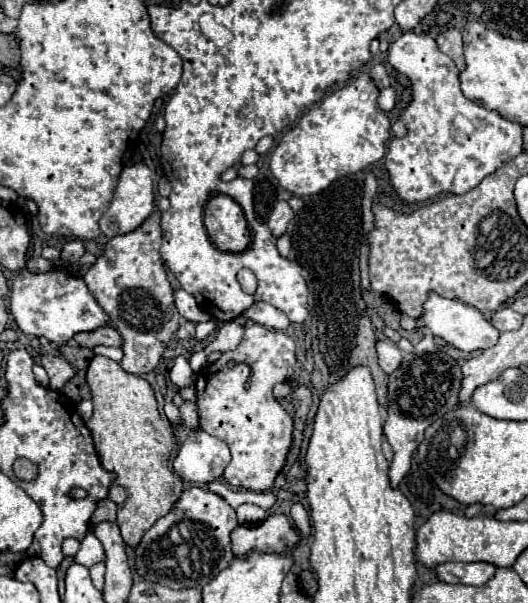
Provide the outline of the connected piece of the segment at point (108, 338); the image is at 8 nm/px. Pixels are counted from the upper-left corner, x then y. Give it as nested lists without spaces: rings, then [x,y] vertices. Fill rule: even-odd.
[[[100,327],[96,331],[90,331],[90,333],[78,333],[74,337],[74,341],[80,345],[80,347],[88,347],[88,349],[94,349],[96,345],[108,345],[108,347],[122,347],[122,335],[114,329],[114,327]]]

